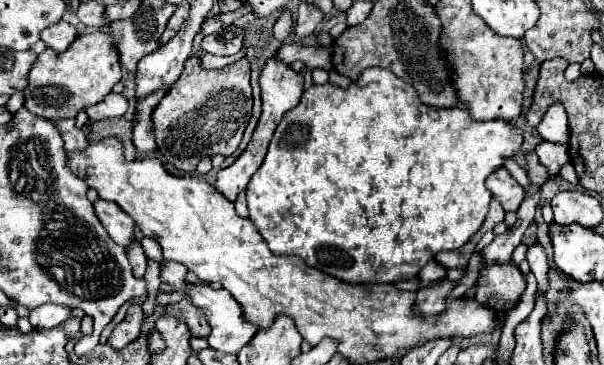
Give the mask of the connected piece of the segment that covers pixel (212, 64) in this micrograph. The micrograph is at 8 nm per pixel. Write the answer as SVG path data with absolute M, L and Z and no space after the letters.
M243 47L242 50L236 55L231 56L216 56L211 54L205 54L201 56L201 66L205 69L221 69L226 65L237 62L242 57L245 57L246 50Z

